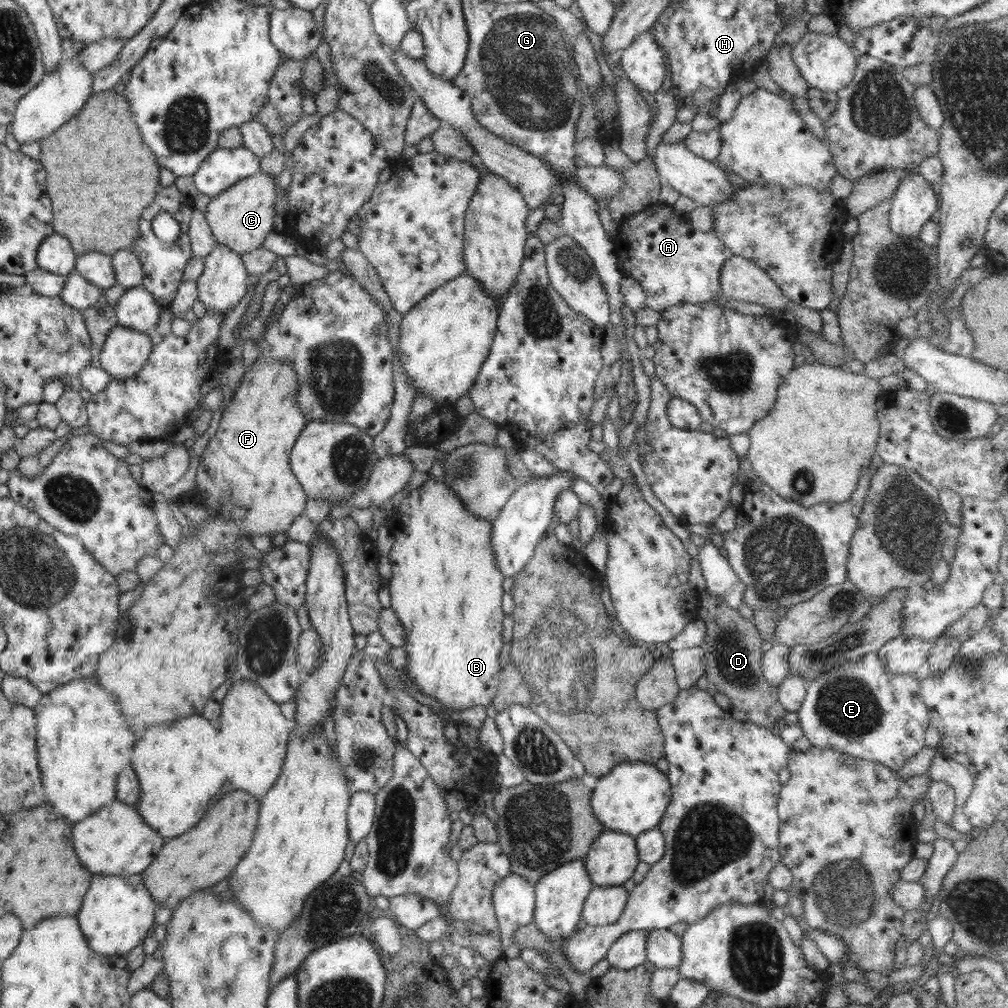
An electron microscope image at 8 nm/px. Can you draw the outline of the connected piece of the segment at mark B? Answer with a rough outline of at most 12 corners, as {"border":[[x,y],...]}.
{"border":[[428,479],[390,512],[408,676],[450,710],[500,677],[492,523]]}

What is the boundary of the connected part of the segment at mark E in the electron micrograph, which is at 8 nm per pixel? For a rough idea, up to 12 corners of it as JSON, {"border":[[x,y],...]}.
{"border":[[877,653],[812,680],[797,710],[814,747],[899,770],[928,707]]}

